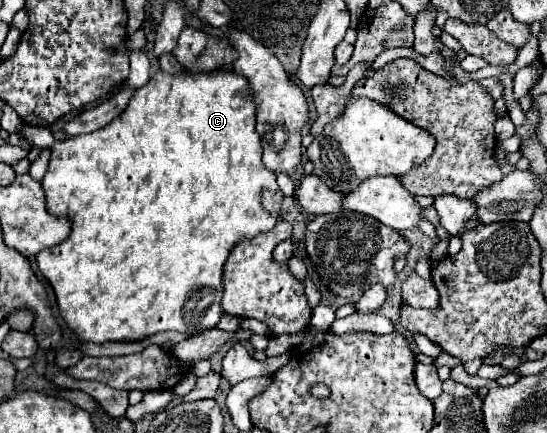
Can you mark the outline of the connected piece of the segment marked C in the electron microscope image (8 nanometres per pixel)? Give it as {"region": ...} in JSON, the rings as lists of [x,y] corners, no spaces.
{"region":[[[158,71],[152,77],[152,81],[148,81],[144,87],[136,91],[128,107],[112,123],[108,123],[106,127],[94,133],[76,135],[72,139],[54,139],[48,127],[22,125],[16,131],[16,135],[20,135],[32,147],[50,149],[48,169],[42,177],[46,207],[48,207],[48,213],[54,217],[66,217],[68,221],[72,219],[68,239],[64,239],[56,247],[40,251],[36,255],[36,263],[40,273],[50,281],[56,293],[60,317],[66,321],[66,325],[76,333],[76,337],[82,343],[102,345],[108,341],[142,341],[160,331],[180,331],[180,333],[196,335],[204,329],[214,329],[218,325],[222,317],[220,301],[224,293],[222,269],[230,255],[230,249],[246,237],[254,237],[262,231],[270,231],[280,217],[280,205],[284,199],[282,191],[276,185],[276,175],[270,169],[266,169],[262,163],[262,141],[260,141],[260,135],[254,131],[256,107],[248,91],[250,87],[246,79],[232,71],[214,71],[214,73],[184,71],[184,75],[168,75],[164,71]]]}

